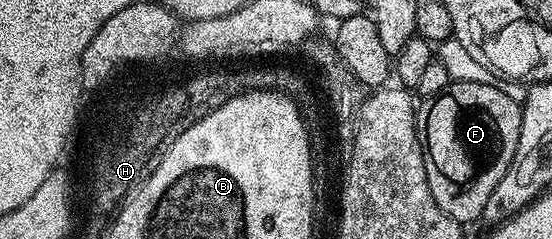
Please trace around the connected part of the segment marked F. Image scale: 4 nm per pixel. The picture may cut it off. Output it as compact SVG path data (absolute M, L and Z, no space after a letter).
M453 80L443 91L419 106L418 128L430 195L434 195L434 203L438 203L438 207L450 215L450 219L469 223L476 220L479 222L483 218L486 199L494 195L494 187L502 183L502 175L506 175L512 160L516 158L521 127L522 105L510 99L499 84Z

